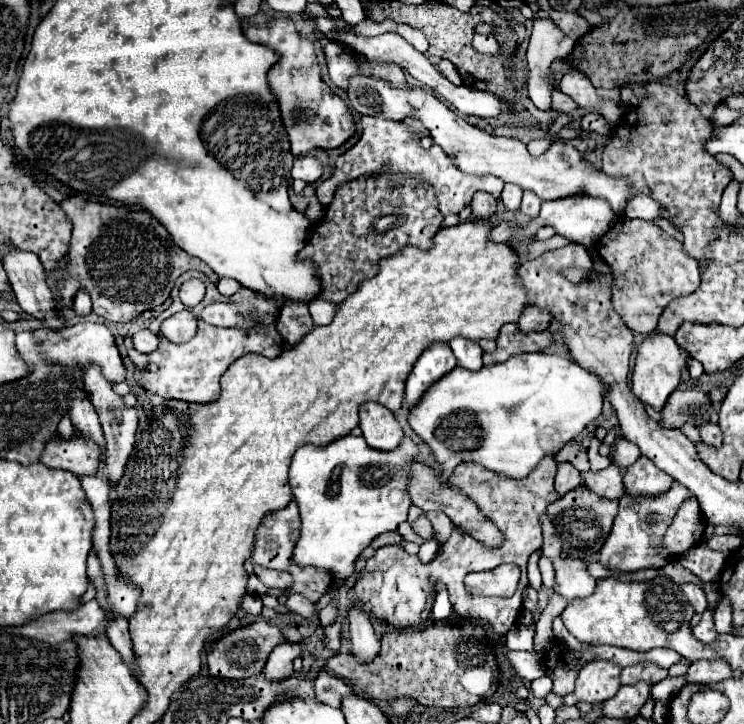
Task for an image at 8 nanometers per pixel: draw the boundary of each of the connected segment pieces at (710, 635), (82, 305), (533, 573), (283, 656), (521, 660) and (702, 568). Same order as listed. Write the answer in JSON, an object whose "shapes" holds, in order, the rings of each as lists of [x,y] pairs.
{"shapes":[[[[704,610],[702,614],[702,620],[692,628],[694,636],[704,642],[704,644],[710,644],[716,640],[716,630],[714,630],[714,618],[712,618],[712,612],[710,610]]],[[[82,290],[82,292],[78,292],[76,294],[76,298],[74,298],[74,308],[72,308],[80,318],[84,318],[84,316],[88,316],[90,312],[92,312],[92,306],[90,306],[90,296]]],[[[536,550],[528,560],[528,580],[530,580],[530,586],[534,590],[542,588],[542,578],[540,578],[540,570],[538,570],[538,558],[540,558],[540,550]]],[[[282,644],[282,646],[276,646],[272,650],[272,654],[268,656],[268,662],[264,666],[264,676],[270,680],[270,682],[278,682],[278,680],[286,680],[288,676],[294,674],[294,668],[292,668],[292,660],[296,656],[300,656],[300,646],[298,644]]],[[[502,644],[502,648],[504,648],[510,664],[514,666],[514,670],[522,672],[522,678],[534,680],[534,678],[544,676],[544,662],[538,652],[518,652],[518,650],[506,648],[506,644]]],[[[700,542],[698,546],[690,548],[686,554],[682,554],[680,564],[700,576],[704,583],[712,583],[720,575],[728,552],[714,552],[706,546],[706,542]]]]}

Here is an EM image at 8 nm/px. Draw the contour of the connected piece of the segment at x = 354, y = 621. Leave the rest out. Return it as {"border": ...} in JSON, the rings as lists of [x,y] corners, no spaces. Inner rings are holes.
{"border":[[[354,606],[348,610],[348,626],[350,626],[350,654],[358,662],[364,664],[372,662],[378,656],[380,640],[374,634],[370,616]]]}

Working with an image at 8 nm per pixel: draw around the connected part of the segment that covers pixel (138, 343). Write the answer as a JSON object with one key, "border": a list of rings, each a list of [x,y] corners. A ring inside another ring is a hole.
{"border":[[[140,330],[132,334],[132,344],[138,352],[152,352],[158,348],[158,334],[152,334],[150,330]]]}

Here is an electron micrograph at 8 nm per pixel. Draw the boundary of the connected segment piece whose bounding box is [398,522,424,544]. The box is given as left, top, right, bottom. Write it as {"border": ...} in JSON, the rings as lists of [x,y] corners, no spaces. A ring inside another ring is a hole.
{"border":[[[402,522],[402,524],[398,526],[398,532],[400,532],[400,536],[402,536],[404,540],[416,542],[416,544],[422,544],[422,542],[424,542],[424,538],[422,538],[420,534],[416,534],[416,530],[412,528],[412,524],[410,524],[410,522]]]}

